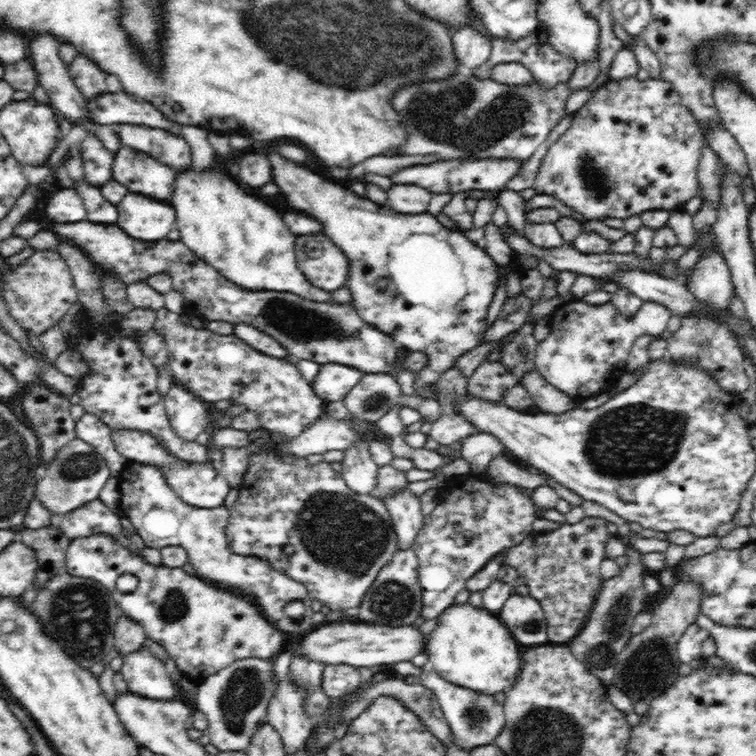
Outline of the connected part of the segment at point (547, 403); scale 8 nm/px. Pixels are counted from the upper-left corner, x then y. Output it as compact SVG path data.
M536 368L526 372L519 382L529 392L535 406L543 412L562 413L578 406L568 395L544 380Z

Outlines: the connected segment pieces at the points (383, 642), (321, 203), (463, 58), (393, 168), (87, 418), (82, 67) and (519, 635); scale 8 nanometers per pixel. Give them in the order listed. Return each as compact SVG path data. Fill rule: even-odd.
M342 622L342 624L326 624L326 626L320 626L318 630L310 630L302 640L292 642L292 650L294 650L296 654L302 654L302 656L298 656L298 658L304 658L307 662L322 663L324 665L349 664L350 666L367 666L369 668L371 666L383 666L386 668L394 663L408 662L421 652L424 653L427 643L427 636L424 636L419 628L415 628L412 625L386 627L365 622L358 622L357 624Z
M266 150L265 154L271 158L271 181L286 198L288 208L317 220L322 225L323 235L346 253L350 260L350 276L346 285L352 293L352 307L360 318L390 335L396 348L426 353L426 367L416 373L419 378L414 387L424 381L438 380L462 354L484 344L486 316L497 290L499 272L482 245L472 242L458 228L444 227L428 211L416 216L400 214L367 197L360 198L336 182L330 184L322 176L310 172L306 165L287 160L284 150Z
M463 27L455 32L456 54L462 69L473 71L484 64L492 53L492 42L472 27Z
M414 155L408 156L406 158L388 158L388 156L372 156L372 158L368 158L368 160L364 160L364 162L360 162L358 166L352 166L349 169L348 180L352 180L352 178L358 178L358 180L362 180L365 174L380 174L380 176L390 176L390 174L394 174L394 172L398 172L398 170L402 170L402 168L408 168L408 166L416 166L416 164L428 164L434 163L438 161L438 157L436 155Z
M84 413L78 422L74 424L74 431L78 439L91 444L100 456L107 461L111 469L111 476L119 477L121 470L130 462L116 449L112 440L111 428L104 424L95 414Z
M86 56L74 58L74 62L70 64L70 74L84 98L96 98L100 94L109 93L106 72L96 68L96 64L92 64L92 60L88 60Z
M514 594L508 597L500 608L500 620L512 632L513 638L526 646L547 645L548 624L538 602L530 594Z

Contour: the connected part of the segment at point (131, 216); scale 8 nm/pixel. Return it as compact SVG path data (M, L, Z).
M129 192L118 204L116 224L128 236L144 240L160 240L175 228L172 204L140 193Z

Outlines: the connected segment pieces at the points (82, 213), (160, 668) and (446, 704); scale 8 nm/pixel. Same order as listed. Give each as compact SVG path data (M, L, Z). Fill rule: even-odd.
M61 188L45 199L45 214L50 221L60 224L82 222L87 217L87 210L82 197L72 188Z
M134 649L122 656L122 673L130 693L151 697L152 700L181 699L180 690L174 683L164 662L156 658L149 650Z
M429 665L422 667L417 674L420 683L428 688L435 696L444 718L449 726L451 742L466 751L482 745L493 744L495 738L503 731L505 725L504 697L498 693L482 693L456 685L452 681L444 680L434 668Z

